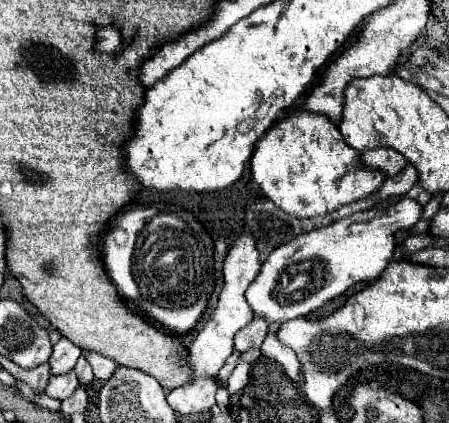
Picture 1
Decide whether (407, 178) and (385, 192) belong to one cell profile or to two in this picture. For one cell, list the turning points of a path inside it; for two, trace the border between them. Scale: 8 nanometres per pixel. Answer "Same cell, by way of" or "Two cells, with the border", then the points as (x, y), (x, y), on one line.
Same cell, by way of (393, 190)

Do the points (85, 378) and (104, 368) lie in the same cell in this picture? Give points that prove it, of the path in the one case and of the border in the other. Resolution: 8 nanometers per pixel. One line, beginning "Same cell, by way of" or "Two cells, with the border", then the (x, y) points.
Two cells, with the border (87, 352), (87, 358), (90, 362), (90, 365), (92, 366), (95, 380)

